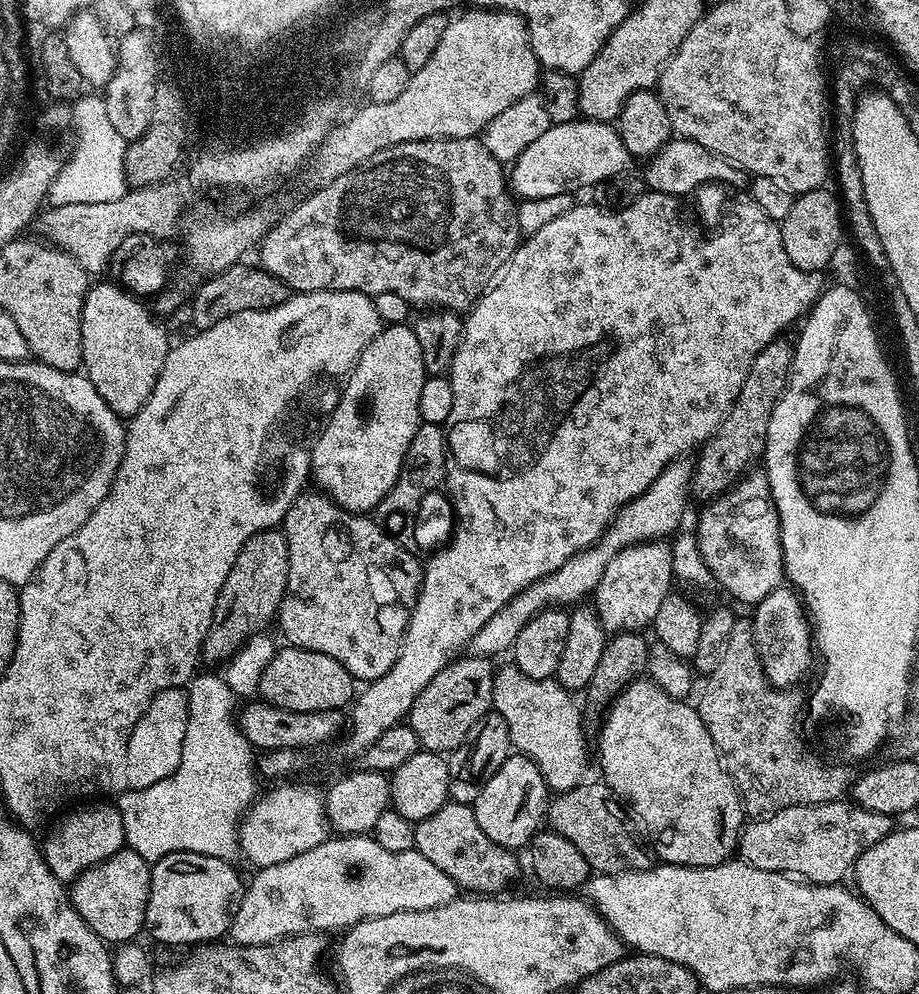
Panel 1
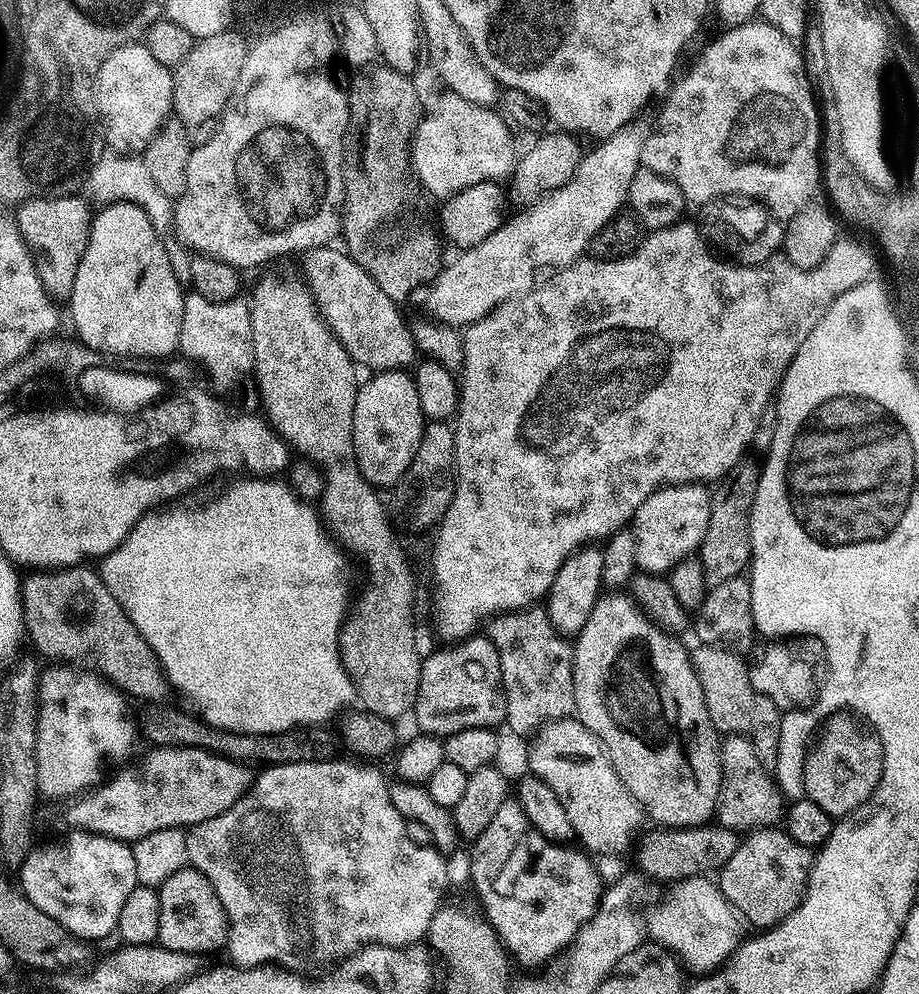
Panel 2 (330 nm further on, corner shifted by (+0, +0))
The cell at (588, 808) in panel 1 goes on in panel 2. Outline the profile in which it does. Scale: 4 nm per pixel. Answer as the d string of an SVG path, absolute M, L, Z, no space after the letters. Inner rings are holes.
M715 822L700 824L696 828L660 830L660 833L645 842L638 868L645 877L654 876L674 882L688 880L692 876L716 874L726 862L730 862L730 857L734 855L734 850L738 850L741 841L741 833Z

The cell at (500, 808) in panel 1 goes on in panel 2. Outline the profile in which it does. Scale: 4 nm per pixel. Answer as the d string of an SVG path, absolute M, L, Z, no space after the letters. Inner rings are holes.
M509 798L504 805L502 805L495 813L494 819L490 821L490 826L486 826L486 830L482 830L482 834L471 845L472 848L472 884L476 887L476 892L480 895L478 899L479 907L482 909L485 916L487 916L492 928L500 936L501 942L504 943L505 948L508 949L511 959L516 960L520 964L525 964L528 968L536 968L539 964L547 962L551 956L556 956L565 951L576 939L580 928L595 913L600 909L600 901L602 897L602 884L600 886L600 872L592 865L593 857L587 851L581 850L579 847L568 848L567 843L553 842L548 837L542 835L541 832L532 825L530 818L526 818L526 814L522 810L520 801L515 798Z

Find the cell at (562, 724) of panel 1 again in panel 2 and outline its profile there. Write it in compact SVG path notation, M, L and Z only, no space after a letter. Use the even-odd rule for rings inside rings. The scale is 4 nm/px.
M575 718L548 725L536 739L538 740L532 746L532 753L528 756L528 764L532 767L529 768L531 775L542 778L542 782L546 782L546 786L550 786L554 794L558 794L558 802L562 802L562 807L570 817L570 826L575 839L577 841L580 839L579 843L597 857L622 855L631 846L636 831L644 822L646 823L646 813L632 797L630 790L626 790L622 778L618 778L608 753L600 745L600 739L590 730L586 730L586 726Z

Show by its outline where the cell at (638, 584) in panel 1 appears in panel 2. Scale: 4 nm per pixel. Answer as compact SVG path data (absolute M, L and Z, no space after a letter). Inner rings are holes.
M703 483L666 484L638 506L632 533L638 542L636 567L641 572L667 574L674 565L699 549L702 538L706 538L706 526L710 526L712 509L711 491Z

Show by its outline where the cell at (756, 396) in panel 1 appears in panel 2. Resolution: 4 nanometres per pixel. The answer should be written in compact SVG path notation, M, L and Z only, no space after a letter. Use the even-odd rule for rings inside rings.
M748 463L736 464L724 475L724 479L711 489L710 526L706 526L706 538L702 538L698 549L698 559L702 562L704 580L708 583L709 589L741 575L749 567L752 559L750 522L760 481L760 468Z

